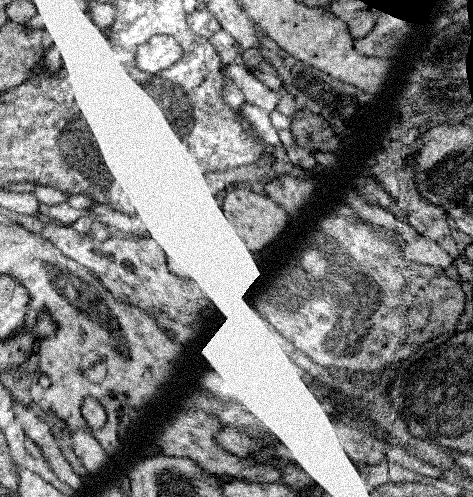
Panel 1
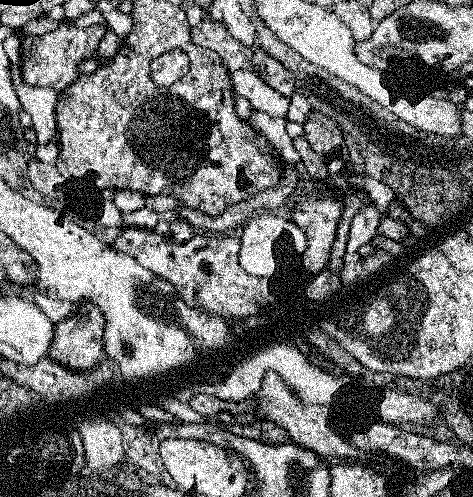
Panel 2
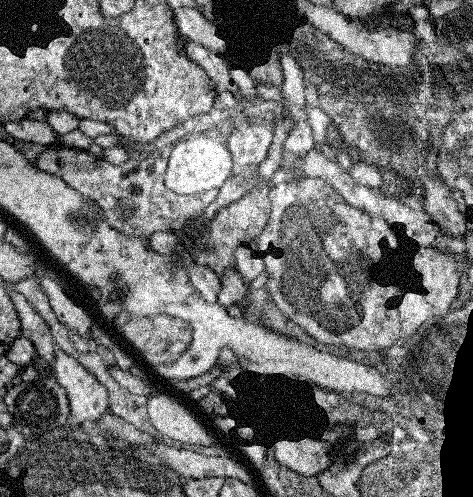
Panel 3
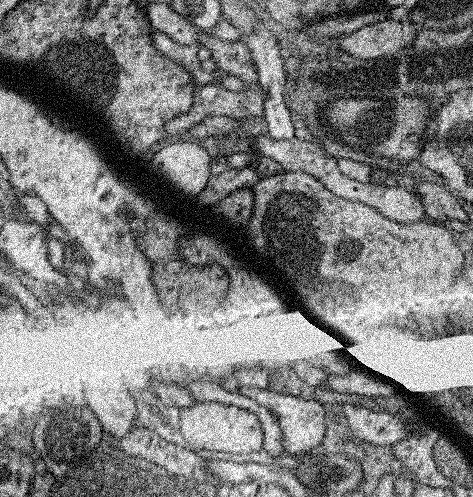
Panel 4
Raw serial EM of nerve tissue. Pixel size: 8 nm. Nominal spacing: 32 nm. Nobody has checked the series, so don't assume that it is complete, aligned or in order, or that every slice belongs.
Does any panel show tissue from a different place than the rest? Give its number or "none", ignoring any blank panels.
none

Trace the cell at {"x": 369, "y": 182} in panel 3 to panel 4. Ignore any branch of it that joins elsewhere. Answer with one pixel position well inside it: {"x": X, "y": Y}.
{"x": 353, "y": 170}

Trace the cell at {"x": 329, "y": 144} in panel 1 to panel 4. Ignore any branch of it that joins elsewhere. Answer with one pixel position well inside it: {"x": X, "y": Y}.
{"x": 234, "y": 58}

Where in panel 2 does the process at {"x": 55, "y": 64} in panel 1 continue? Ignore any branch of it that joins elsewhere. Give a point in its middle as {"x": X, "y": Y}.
{"x": 109, "y": 49}

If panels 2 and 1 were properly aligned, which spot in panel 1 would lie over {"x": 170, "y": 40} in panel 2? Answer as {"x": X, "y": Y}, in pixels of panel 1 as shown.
{"x": 161, "y": 25}

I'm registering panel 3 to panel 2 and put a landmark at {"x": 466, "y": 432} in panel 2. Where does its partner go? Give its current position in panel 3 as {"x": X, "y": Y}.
{"x": 407, "y": 402}

